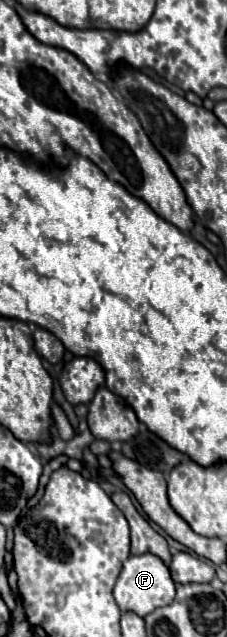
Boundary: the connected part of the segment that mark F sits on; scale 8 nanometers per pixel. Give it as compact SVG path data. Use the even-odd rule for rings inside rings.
M153 553L143 555L129 555L129 559L123 563L123 569L117 577L113 595L117 597L117 605L121 611L133 611L139 617L145 617L157 607L169 605L175 599L175 581L171 579L169 567Z

